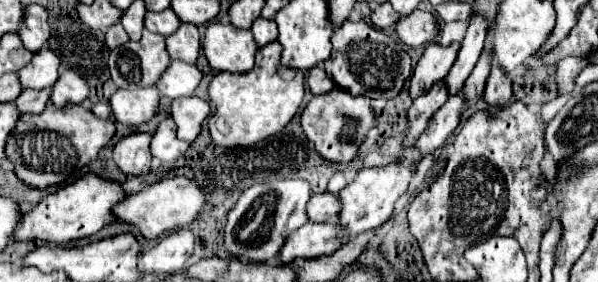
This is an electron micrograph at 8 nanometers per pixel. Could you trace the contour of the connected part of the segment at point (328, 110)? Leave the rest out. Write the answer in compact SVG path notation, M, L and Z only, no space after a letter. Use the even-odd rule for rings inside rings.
M335 87L325 95L313 97L301 113L301 127L307 139L315 145L321 157L335 163L349 163L351 159L355 159L359 145L363 143L367 131L371 129L371 121L373 113L369 107L369 99L353 97L345 93L345 89L341 87Z

